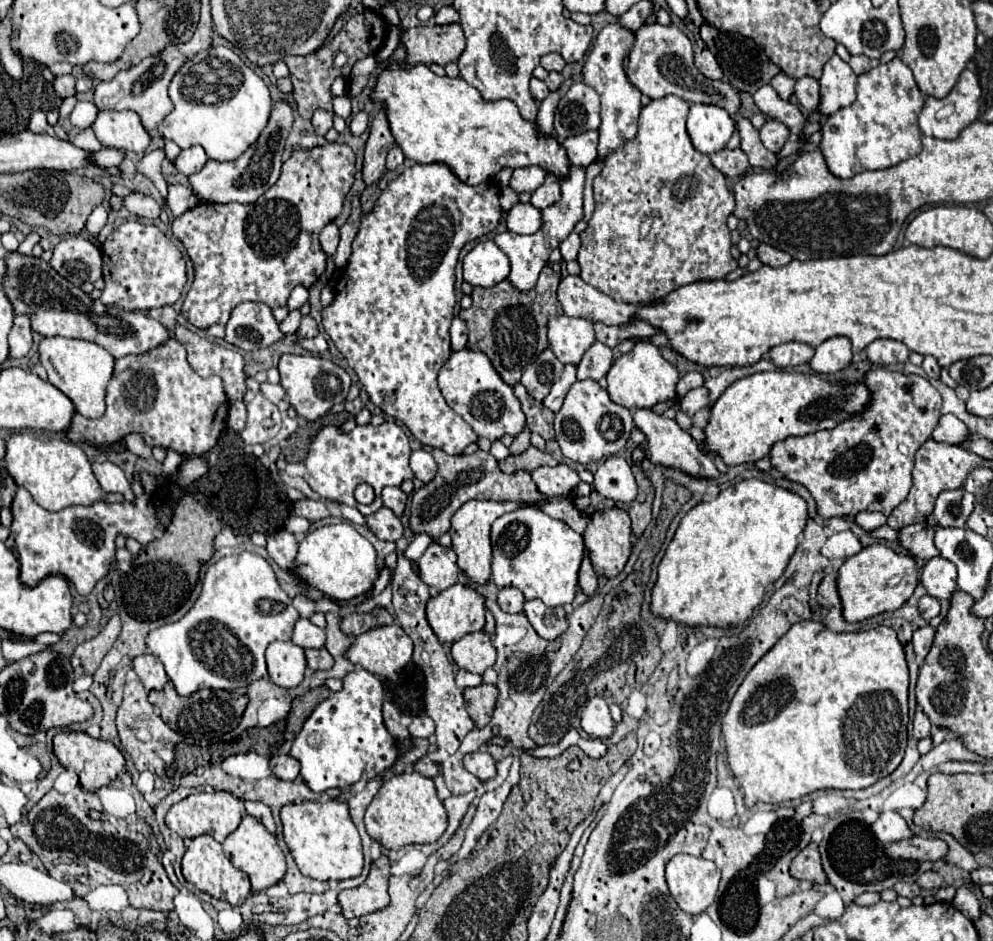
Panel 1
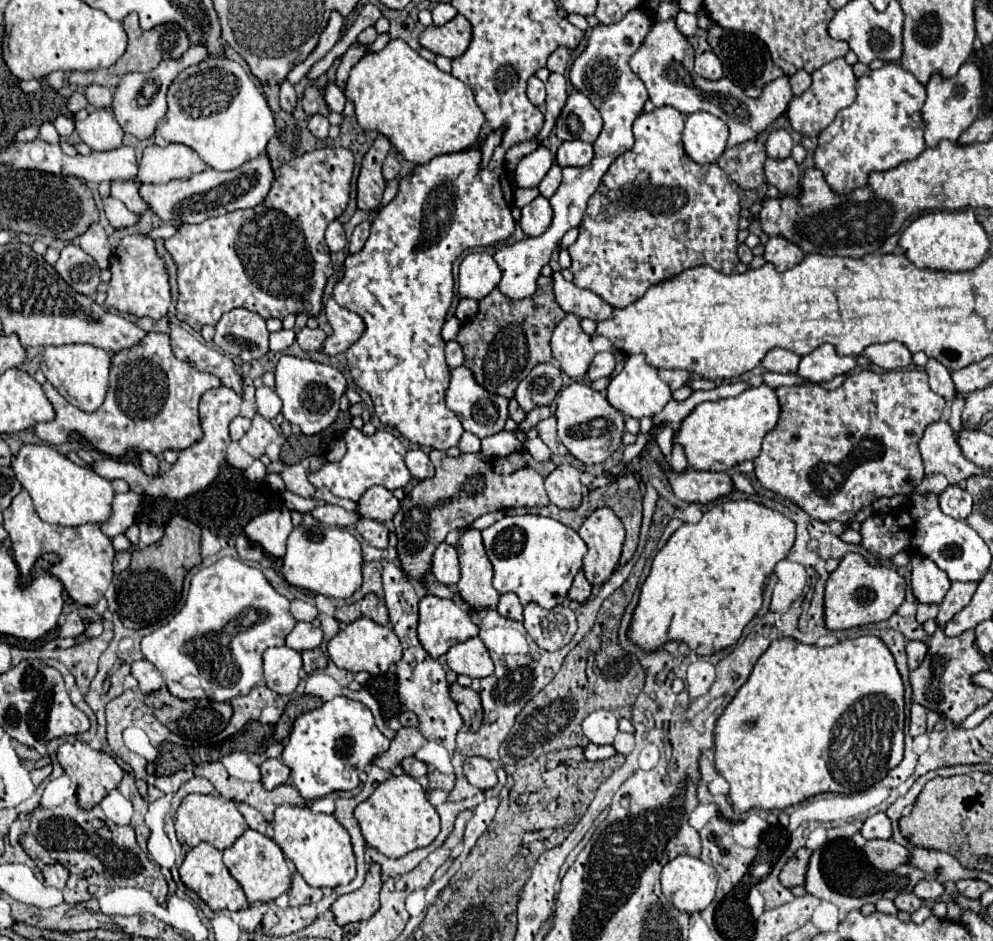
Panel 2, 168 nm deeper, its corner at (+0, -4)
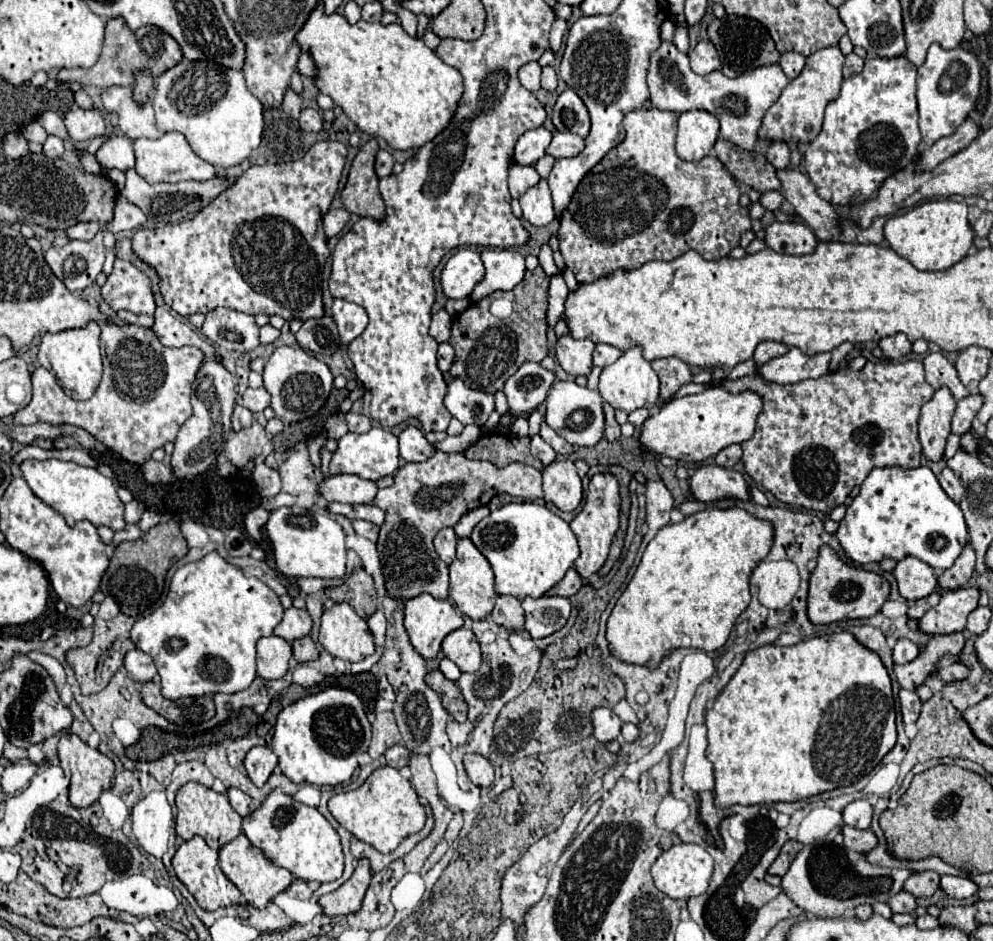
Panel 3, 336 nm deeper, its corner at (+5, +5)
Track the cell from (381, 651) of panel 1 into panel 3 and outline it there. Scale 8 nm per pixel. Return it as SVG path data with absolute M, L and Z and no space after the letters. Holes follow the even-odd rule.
M335 603L323 613L319 643L345 661L359 661L375 653L373 633L363 617L347 603Z

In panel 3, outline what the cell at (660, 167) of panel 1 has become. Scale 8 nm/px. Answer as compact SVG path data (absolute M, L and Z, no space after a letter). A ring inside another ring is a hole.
M635 109L631 113L625 115L623 119L623 127L625 127L625 139L615 147L611 149L603 161L599 161L585 177L583 181L579 183L577 187L577 193L573 195L573 201L571 205L563 211L561 215L561 227L557 231L557 237L559 237L559 243L561 243L561 253L565 257L565 265L575 273L577 281L579 283L591 283L591 281L597 281L601 277L607 277L619 269L623 271L633 271L633 269L639 269L641 265L645 265L647 261L653 261L653 259L661 259L661 261L671 261L671 259L677 259L681 257L683 253L687 251L697 251L703 259L707 261L717 261L717 259L723 259L731 253L731 249L735 249L739 245L739 237L743 231L751 229L751 221L749 221L749 209L741 207L739 205L739 187L733 179L733 175L723 167L723 163L713 157L713 155L707 155L705 159L701 161L683 161L677 157L675 153L675 133L677 133L677 115L671 113L671 111L661 111L661 109Z

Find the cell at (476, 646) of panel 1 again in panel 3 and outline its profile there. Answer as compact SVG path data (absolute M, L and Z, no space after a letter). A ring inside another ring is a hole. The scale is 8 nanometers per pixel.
M461 627L443 639L443 653L461 671L475 671L481 665L481 649L471 629Z

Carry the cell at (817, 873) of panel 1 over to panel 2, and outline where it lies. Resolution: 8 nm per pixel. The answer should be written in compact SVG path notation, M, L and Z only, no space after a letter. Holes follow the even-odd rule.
M800 848L782 868L780 872L780 882L790 888L790 886L802 886L804 884L804 874L808 868L808 858L810 858L812 850L808 848Z

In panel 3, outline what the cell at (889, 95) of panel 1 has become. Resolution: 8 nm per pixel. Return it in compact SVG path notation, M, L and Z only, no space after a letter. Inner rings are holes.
M905 57L865 59L863 71L843 81L839 97L825 109L821 133L805 151L807 175L825 201L851 205L873 199L879 185L915 157L921 141L915 81L917 67Z

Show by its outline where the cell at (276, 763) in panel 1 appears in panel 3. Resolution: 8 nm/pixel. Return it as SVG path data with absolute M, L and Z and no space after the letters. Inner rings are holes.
M253 747L245 757L247 775L257 787L263 787L267 783L269 775L277 767L277 763L279 763L279 759L269 747Z

